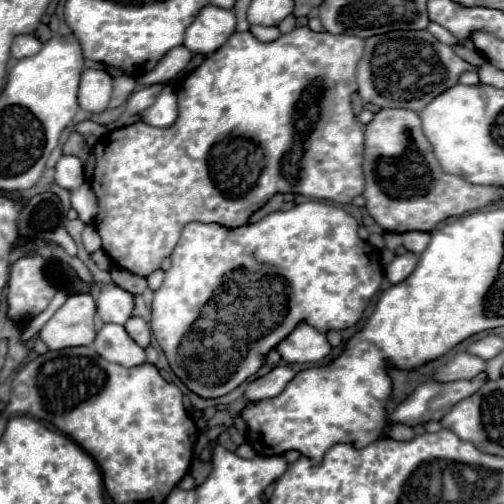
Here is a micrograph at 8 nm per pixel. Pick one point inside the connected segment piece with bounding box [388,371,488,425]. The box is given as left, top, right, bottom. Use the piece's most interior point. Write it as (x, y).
(430, 401)

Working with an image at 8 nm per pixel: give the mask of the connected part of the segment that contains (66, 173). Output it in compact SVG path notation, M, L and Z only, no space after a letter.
M62 155L60 161L56 163L56 183L62 185L64 189L78 189L84 183L84 167L82 161L76 155Z

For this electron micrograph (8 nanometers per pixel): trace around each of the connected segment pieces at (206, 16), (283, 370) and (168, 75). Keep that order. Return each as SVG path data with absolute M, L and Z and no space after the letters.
M208 5L200 11L196 21L186 29L184 45L192 53L210 55L218 51L234 31L236 31L234 11Z
M278 365L276 369L272 369L268 375L248 383L246 391L244 391L244 397L252 403L256 401L264 401L264 399L270 399L270 397L276 397L278 393L284 391L284 387L292 381L296 373L288 367L288 365Z
M184 45L174 47L162 57L162 61L150 73L142 75L138 83L144 87L150 87L152 83L168 83L190 63L190 59L192 59L192 53Z

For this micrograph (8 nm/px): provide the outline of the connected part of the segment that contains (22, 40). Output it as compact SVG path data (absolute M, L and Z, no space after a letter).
M18 35L12 43L12 57L24 59L28 55L36 55L40 51L40 41L34 35Z

